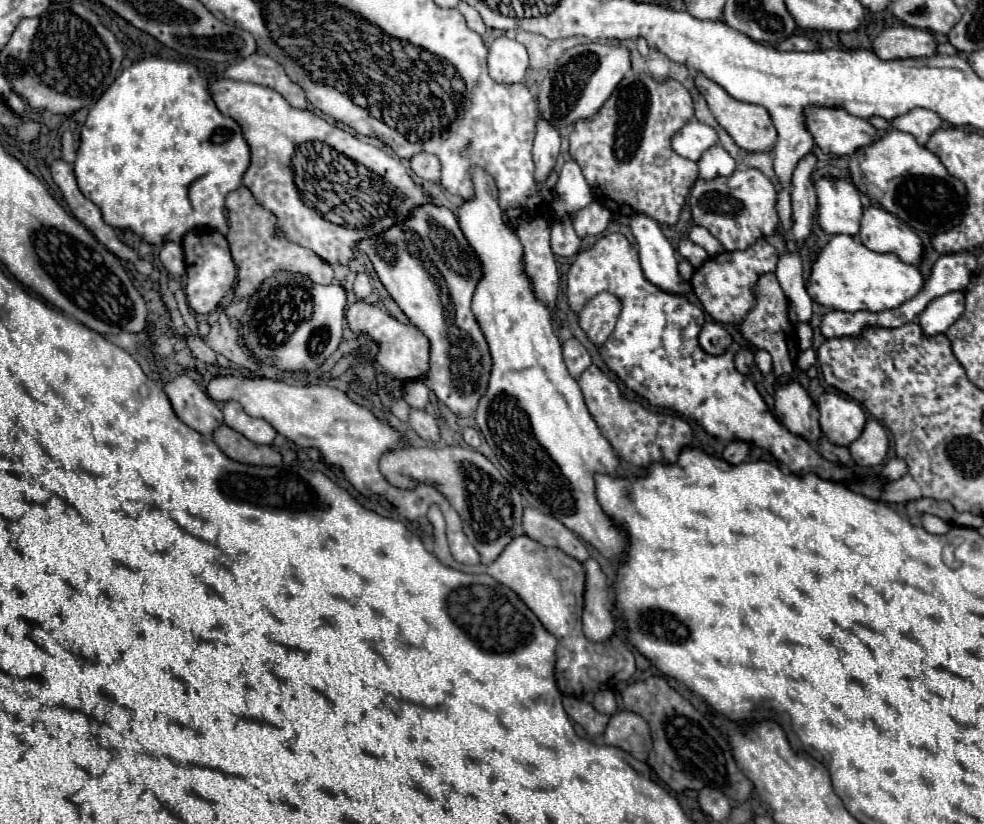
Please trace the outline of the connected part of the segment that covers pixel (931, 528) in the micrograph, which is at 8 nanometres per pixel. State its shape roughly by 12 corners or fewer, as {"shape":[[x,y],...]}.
{"shape":[[920,515],[920,525],[928,533],[944,535],[950,525],[934,515]]}

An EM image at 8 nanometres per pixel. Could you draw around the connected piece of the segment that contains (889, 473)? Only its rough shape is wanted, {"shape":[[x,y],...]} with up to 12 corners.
{"shape":[[894,457],[884,465],[882,477],[894,481],[906,475],[906,463]]}

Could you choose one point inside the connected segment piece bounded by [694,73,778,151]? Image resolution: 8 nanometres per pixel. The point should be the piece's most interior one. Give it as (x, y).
(750, 125)

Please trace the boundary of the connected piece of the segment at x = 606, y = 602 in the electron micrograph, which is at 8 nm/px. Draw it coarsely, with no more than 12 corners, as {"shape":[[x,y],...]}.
{"shape":[[596,559],[584,563],[584,635],[604,641],[616,631],[612,591]]}

